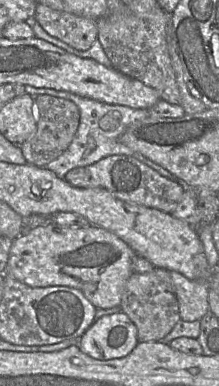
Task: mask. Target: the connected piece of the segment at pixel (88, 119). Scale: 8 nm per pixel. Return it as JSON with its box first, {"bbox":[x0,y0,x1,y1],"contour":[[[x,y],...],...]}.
{"bbox":[25,86,190,191],"contour":[[[25,86],[25,91],[27,94],[34,97],[41,94],[46,94],[65,98],[72,101],[79,109],[80,123],[71,144],[61,155],[44,166],[45,168],[54,172],[59,178],[65,179],[66,174],[70,170],[77,167],[92,165],[106,156],[128,155],[154,169],[161,176],[178,181],[183,186],[184,191],[190,189],[184,181],[177,179],[167,169],[149,160],[141,153],[128,148],[120,142],[120,136],[124,133],[129,125],[136,121],[143,120],[150,115],[149,109],[135,109],[123,105],[107,104],[90,98],[81,97],[70,92],[59,91],[52,88],[35,88],[32,86]]]}

